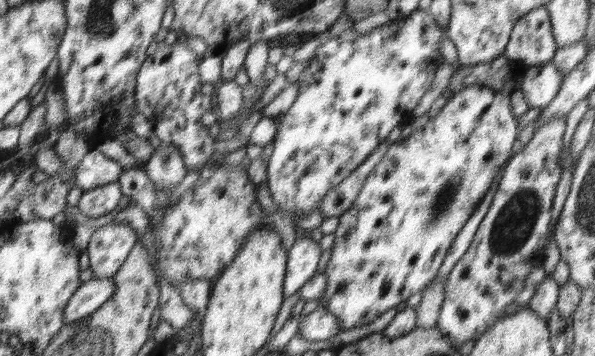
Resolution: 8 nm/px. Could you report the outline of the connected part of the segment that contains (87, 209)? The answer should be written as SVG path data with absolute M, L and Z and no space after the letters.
M118 181L84 191L79 199L78 210L87 217L99 217L113 212L122 198Z

